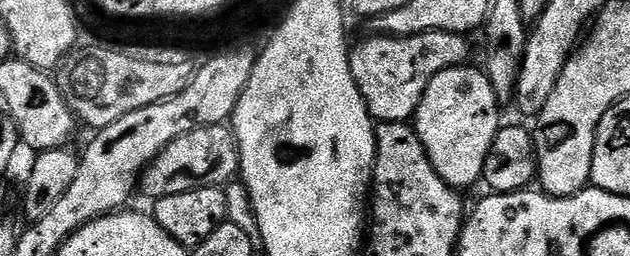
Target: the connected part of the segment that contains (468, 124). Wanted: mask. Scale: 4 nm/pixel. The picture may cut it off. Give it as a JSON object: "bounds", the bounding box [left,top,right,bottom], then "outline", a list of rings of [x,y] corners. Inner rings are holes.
{"bounds":[415,64,503,188],"outline":[[[473,64],[447,68],[427,84],[427,92],[419,100],[415,129],[429,162],[448,186],[466,188],[482,181],[487,152],[503,125],[500,109],[491,80],[487,80],[484,69],[476,70]]]}

